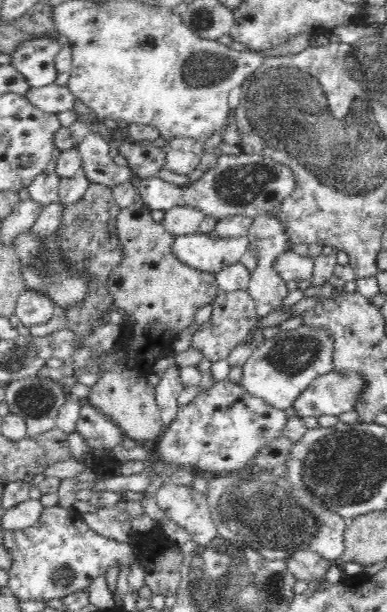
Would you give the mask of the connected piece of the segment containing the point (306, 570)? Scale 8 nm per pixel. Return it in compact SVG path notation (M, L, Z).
M298 549L286 559L286 571L294 581L304 580L307 583L324 578L328 569L334 564L322 558L320 554L310 549Z

